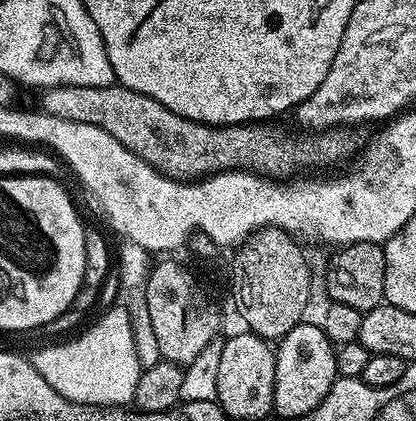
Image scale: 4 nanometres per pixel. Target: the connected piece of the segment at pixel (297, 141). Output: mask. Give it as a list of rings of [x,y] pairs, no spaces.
[[[113,85],[110,87],[49,87],[43,92],[44,103],[42,109],[50,117],[62,117],[62,121],[78,121],[82,125],[94,125],[101,127],[106,133],[110,133],[110,137],[114,137],[114,141],[118,141],[122,145],[126,145],[126,149],[130,149],[138,157],[142,157],[142,161],[146,161],[155,171],[159,171],[162,175],[167,175],[169,179],[177,181],[199,181],[210,175],[218,175],[222,171],[250,171],[254,175],[261,176],[265,179],[273,181],[288,181],[293,177],[300,177],[303,171],[312,171],[315,167],[332,167],[335,163],[340,163],[343,159],[348,159],[356,151],[356,143],[352,140],[351,130],[348,129],[320,129],[315,133],[302,133],[299,135],[296,131],[287,131],[284,127],[275,127],[277,124],[272,121],[257,121],[254,123],[233,123],[231,125],[213,125],[211,123],[195,123],[186,117],[182,117],[178,113],[174,113],[170,109],[166,109],[166,105],[162,105],[158,101],[154,101],[154,97],[146,97],[142,93],[138,93],[129,87]]]

